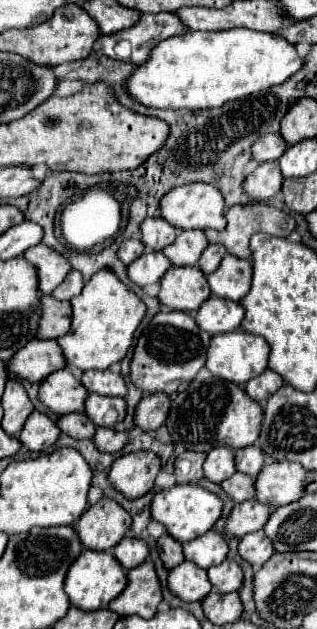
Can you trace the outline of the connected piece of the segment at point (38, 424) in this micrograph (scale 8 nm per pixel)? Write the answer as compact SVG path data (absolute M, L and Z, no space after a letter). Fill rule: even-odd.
M34 411L26 423L24 423L24 429L20 431L20 443L28 449L28 451L44 451L48 447L52 447L56 443L60 435L60 429L58 425L44 413L38 413Z

